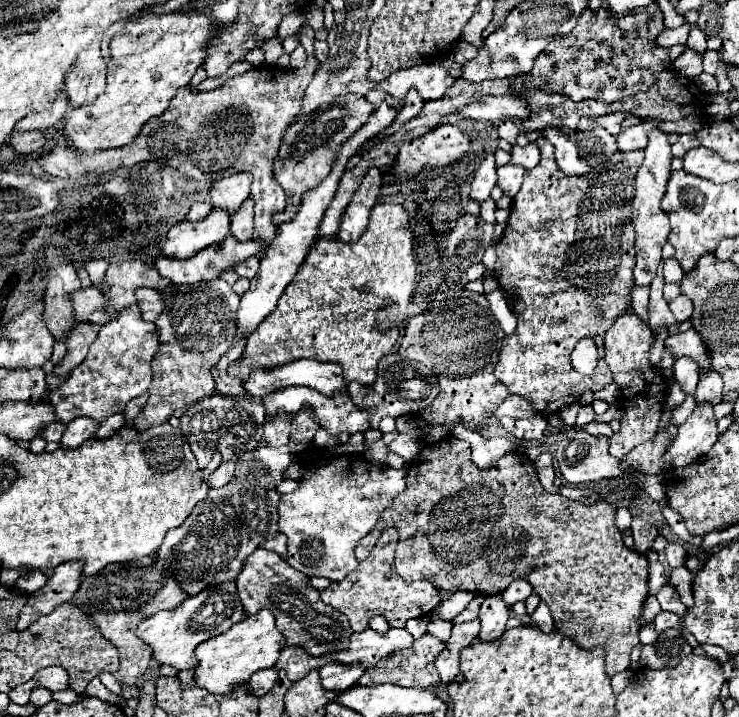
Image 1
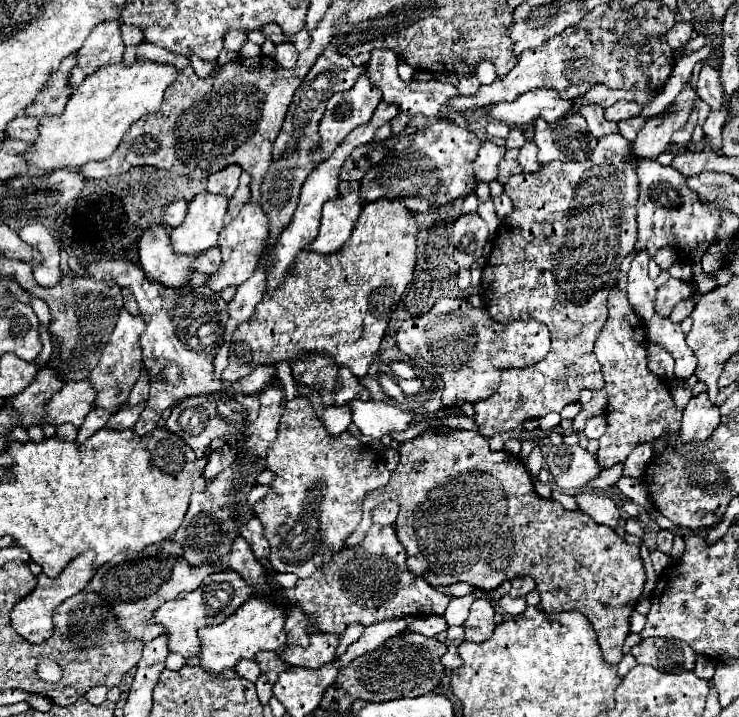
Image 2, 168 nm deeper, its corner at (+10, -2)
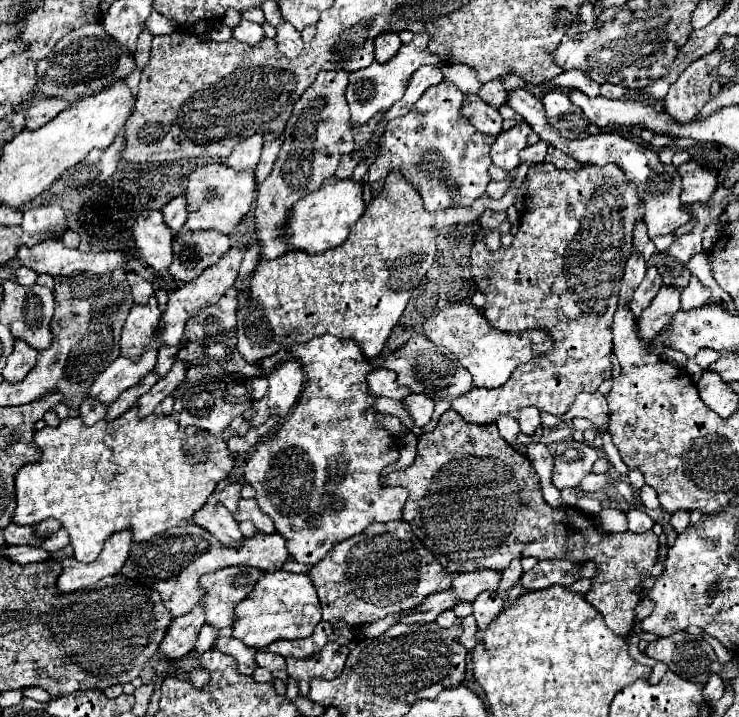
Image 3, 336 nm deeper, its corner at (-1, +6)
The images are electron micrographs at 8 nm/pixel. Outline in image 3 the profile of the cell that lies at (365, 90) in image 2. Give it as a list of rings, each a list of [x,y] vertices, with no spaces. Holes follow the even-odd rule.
[[[425,32],[415,34],[409,44],[401,44],[399,52],[391,60],[387,60],[383,64],[371,62],[371,66],[357,70],[349,76],[349,78],[353,78],[347,86],[347,102],[349,102],[349,108],[351,108],[351,126],[357,124],[357,122],[361,122],[361,124],[369,122],[379,110],[389,110],[403,96],[409,78],[413,76],[413,72],[419,66],[423,66],[423,64],[433,64],[433,66],[439,66],[439,68],[443,66],[441,58],[437,54],[429,52],[429,48],[427,48],[431,38],[433,36],[425,34]]]

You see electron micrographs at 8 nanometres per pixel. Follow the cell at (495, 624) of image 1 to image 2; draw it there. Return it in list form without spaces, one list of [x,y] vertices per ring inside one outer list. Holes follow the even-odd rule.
[[[486,598],[476,600],[470,606],[470,614],[464,622],[464,630],[466,630],[466,640],[468,642],[486,642],[488,638],[492,638],[492,632],[496,628],[494,622],[494,608]]]

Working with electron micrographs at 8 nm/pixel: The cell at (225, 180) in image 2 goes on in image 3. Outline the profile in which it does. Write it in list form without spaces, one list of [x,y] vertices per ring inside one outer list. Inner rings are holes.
[[[255,134],[247,140],[241,140],[235,150],[231,152],[231,156],[225,160],[227,166],[235,168],[237,172],[239,170],[245,170],[245,168],[255,168],[257,162],[259,162],[259,156],[261,156],[261,148],[263,148],[263,136],[261,134]]]

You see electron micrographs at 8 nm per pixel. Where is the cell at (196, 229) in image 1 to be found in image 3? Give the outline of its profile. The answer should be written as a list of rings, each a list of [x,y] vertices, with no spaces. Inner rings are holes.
[[[205,164],[189,174],[187,180],[187,210],[189,218],[185,222],[191,230],[215,230],[223,234],[231,234],[237,224],[249,214],[257,196],[257,182],[253,170],[235,172],[225,164]]]

